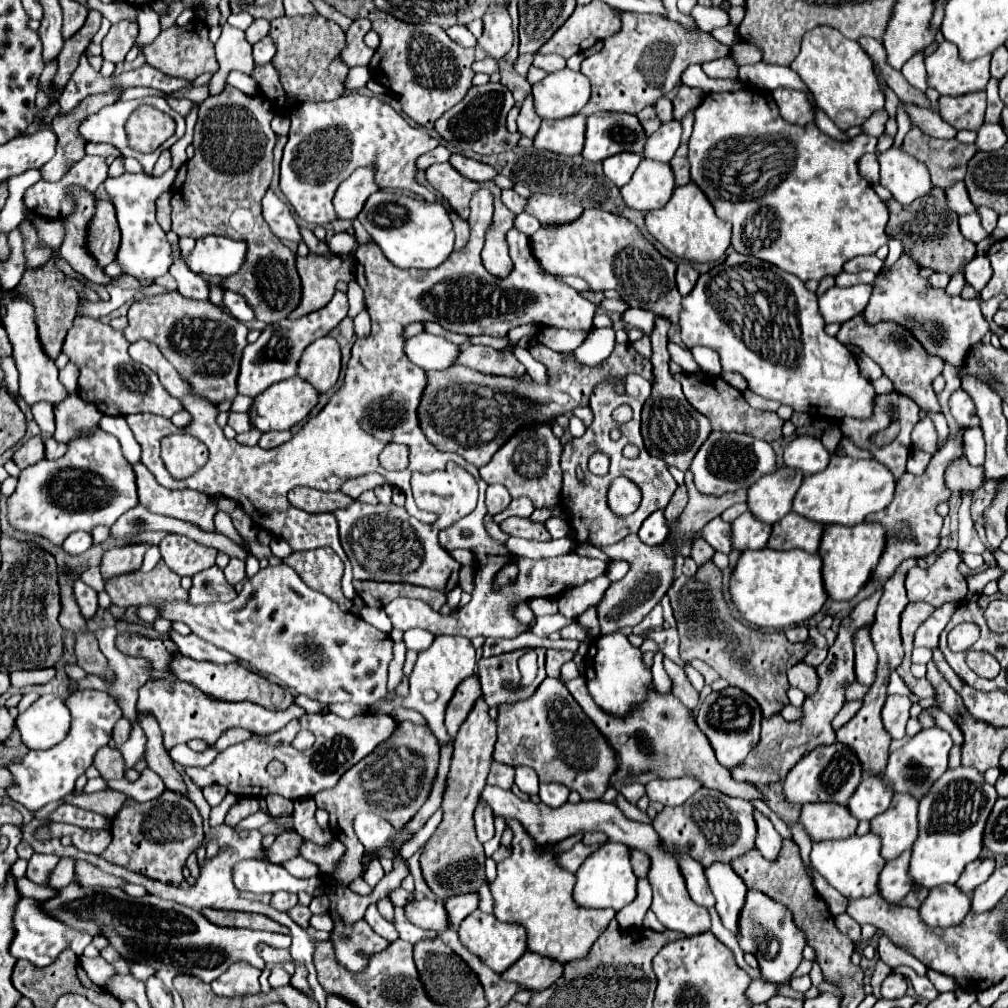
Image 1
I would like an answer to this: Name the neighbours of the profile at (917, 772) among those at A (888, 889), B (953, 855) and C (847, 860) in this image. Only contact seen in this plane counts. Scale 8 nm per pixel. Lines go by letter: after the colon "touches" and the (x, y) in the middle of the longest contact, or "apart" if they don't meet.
A: apart
B: touches (933, 783)
C: apart

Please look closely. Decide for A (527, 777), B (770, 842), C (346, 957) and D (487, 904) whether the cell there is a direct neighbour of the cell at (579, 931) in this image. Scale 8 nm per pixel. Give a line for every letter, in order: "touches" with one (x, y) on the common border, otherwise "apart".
A: apart
B: apart
C: apart
D: touches (492, 896)

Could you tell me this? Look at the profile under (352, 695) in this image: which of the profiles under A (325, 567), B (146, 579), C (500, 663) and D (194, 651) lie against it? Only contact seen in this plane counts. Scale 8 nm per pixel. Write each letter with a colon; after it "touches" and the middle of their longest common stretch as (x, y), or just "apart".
A: touches (316, 589)
B: touches (169, 600)
C: apart
D: touches (215, 644)

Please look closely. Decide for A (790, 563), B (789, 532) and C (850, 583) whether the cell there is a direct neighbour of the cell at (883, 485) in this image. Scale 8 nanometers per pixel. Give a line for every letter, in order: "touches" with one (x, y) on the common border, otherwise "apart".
A: apart
B: touches (808, 517)
C: touches (843, 524)

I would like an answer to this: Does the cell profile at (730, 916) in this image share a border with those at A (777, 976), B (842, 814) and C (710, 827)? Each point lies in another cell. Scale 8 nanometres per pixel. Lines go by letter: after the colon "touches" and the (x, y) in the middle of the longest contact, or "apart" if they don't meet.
A: touches (739, 911)
B: apart
C: touches (717, 861)

